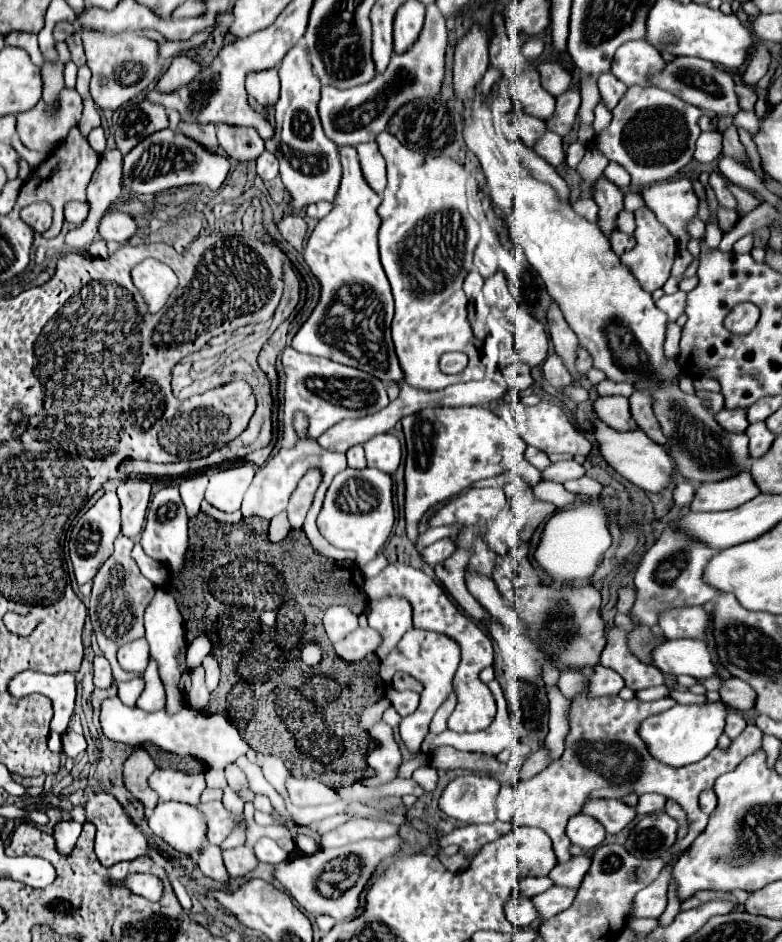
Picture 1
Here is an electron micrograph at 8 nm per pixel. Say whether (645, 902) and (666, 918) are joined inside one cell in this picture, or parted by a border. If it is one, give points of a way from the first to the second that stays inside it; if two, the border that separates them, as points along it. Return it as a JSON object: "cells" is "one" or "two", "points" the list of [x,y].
{"cells":"two","points":[[658,919],[664,913],[668,904],[667,892],[672,872]]}

